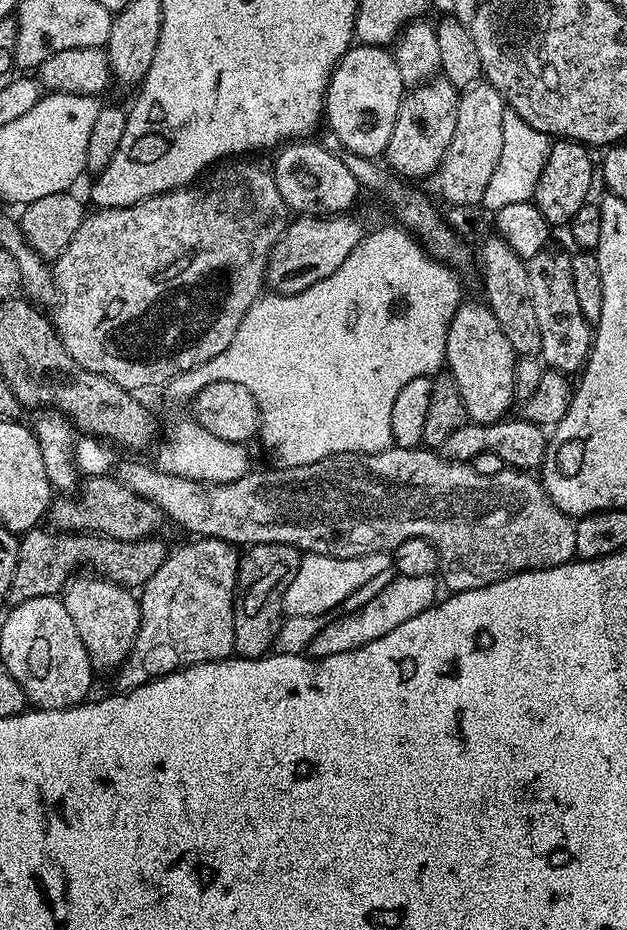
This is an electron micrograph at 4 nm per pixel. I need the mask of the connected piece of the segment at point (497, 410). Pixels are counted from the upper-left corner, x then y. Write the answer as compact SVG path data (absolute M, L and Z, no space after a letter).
M461 303L452 316L446 334L446 368L462 394L468 420L474 424L495 424L509 415L508 407L516 400L516 352L502 334L498 318L487 303Z

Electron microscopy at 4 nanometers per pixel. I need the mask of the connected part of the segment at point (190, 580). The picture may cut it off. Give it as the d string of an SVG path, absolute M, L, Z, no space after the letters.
M209 536L191 542L173 552L171 549L139 593L140 629L132 653L115 669L117 689L139 688L142 682L157 676L233 655L241 553L224 540Z

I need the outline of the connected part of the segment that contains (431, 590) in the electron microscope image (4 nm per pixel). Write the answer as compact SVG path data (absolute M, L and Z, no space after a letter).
M397 574L385 589L378 591L378 594L375 594L374 598L360 609L341 611L328 618L322 630L318 630L318 634L314 634L314 642L310 642L307 655L319 658L330 654L353 652L366 646L366 642L374 642L374 638L382 638L386 634L390 634L390 630L394 630L394 626L402 626L402 622L407 622L409 618L422 614L422 610L431 608L433 604L437 603L436 584L438 588L436 576L410 578Z

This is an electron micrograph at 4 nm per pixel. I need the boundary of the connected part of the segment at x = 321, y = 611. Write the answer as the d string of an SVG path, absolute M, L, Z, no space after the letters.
M307 553L300 560L298 574L287 587L283 596L285 613L288 616L323 616L341 607L343 601L371 578L392 567L391 553L355 556L352 559L330 558L328 555Z

